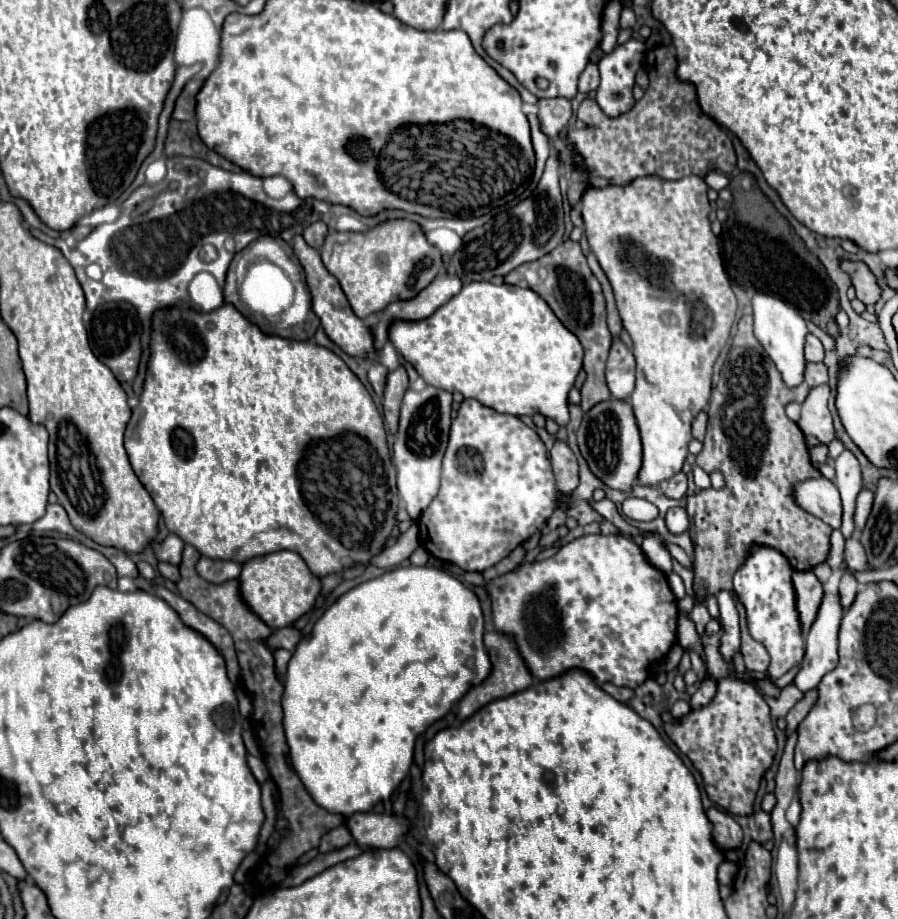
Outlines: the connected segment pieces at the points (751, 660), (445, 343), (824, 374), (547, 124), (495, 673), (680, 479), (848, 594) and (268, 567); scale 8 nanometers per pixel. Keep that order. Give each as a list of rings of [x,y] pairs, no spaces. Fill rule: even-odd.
[[[736,603],[736,607],[738,607],[740,629],[742,629],[742,657],[744,657],[746,669],[754,671],[754,673],[766,673],[770,657],[768,657],[766,649],[750,637],[744,606],[741,603]]]
[[[488,281],[468,283],[468,285],[462,287],[462,291],[458,295],[454,295],[448,303],[444,303],[432,317],[422,319],[422,321],[394,321],[392,327],[390,327],[390,343],[404,355],[406,361],[410,361],[414,365],[414,369],[420,373],[420,377],[428,385],[434,385],[434,387],[444,389],[444,391],[450,391],[450,393],[452,391],[458,391],[464,397],[478,399],[482,405],[492,407],[498,413],[508,413],[508,415],[522,417],[522,415],[534,415],[534,411],[538,411],[540,415],[554,419],[560,427],[566,425],[568,419],[570,419],[570,415],[568,415],[568,393],[570,393],[570,389],[576,383],[578,371],[582,369],[584,351],[582,351],[582,345],[580,345],[578,337],[570,329],[564,327],[564,323],[556,317],[556,313],[550,309],[550,305],[538,293],[534,293],[532,289],[522,289],[522,287],[516,287],[516,285],[492,285]]]
[[[810,363],[808,365],[808,387],[828,383],[828,367],[824,363]]]
[[[554,97],[554,99],[540,99],[538,101],[538,119],[542,125],[542,131],[550,139],[558,139],[558,133],[566,127],[566,123],[572,117],[572,107],[570,101],[564,97]]]
[[[490,631],[490,633],[484,635],[484,645],[486,645],[488,655],[490,655],[490,661],[492,661],[492,673],[490,673],[490,677],[488,677],[484,683],[472,687],[472,689],[462,697],[460,707],[458,707],[458,719],[460,719],[460,721],[472,717],[480,707],[488,705],[490,701],[500,699],[500,697],[514,695],[516,691],[524,691],[524,689],[528,689],[528,687],[532,685],[532,675],[530,675],[526,663],[522,661],[522,657],[520,657],[518,649],[516,649],[512,637],[506,637],[506,635],[498,633],[498,631]]]
[[[678,473],[674,475],[672,479],[668,479],[662,487],[664,495],[670,497],[670,499],[682,499],[686,495],[686,475],[684,473]]]
[[[842,573],[842,583],[840,583],[840,605],[842,605],[842,609],[848,609],[854,603],[856,591],[858,591],[858,583],[856,583],[854,575]]]
[[[276,551],[250,559],[248,563],[242,565],[238,581],[240,581],[240,599],[270,629],[294,625],[302,615],[312,611],[316,597],[320,593],[320,579],[316,579],[308,571],[304,559],[294,551]]]

